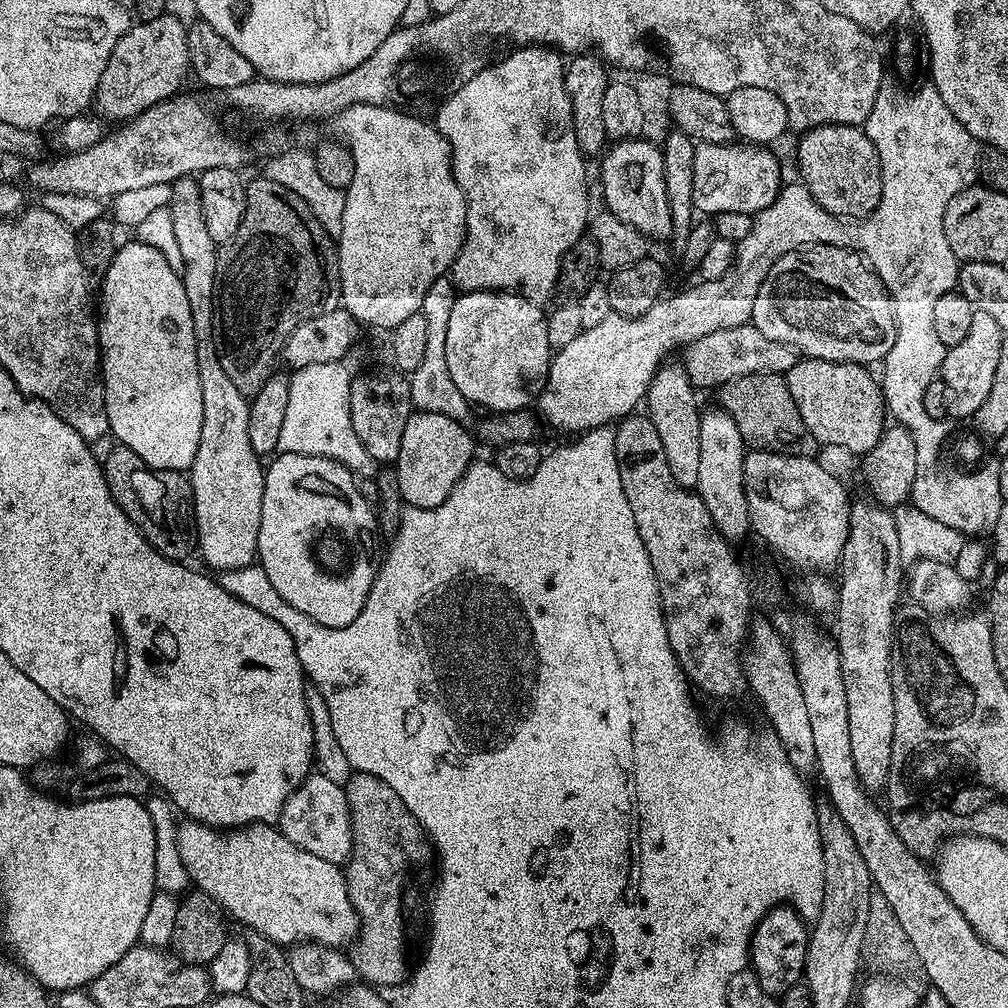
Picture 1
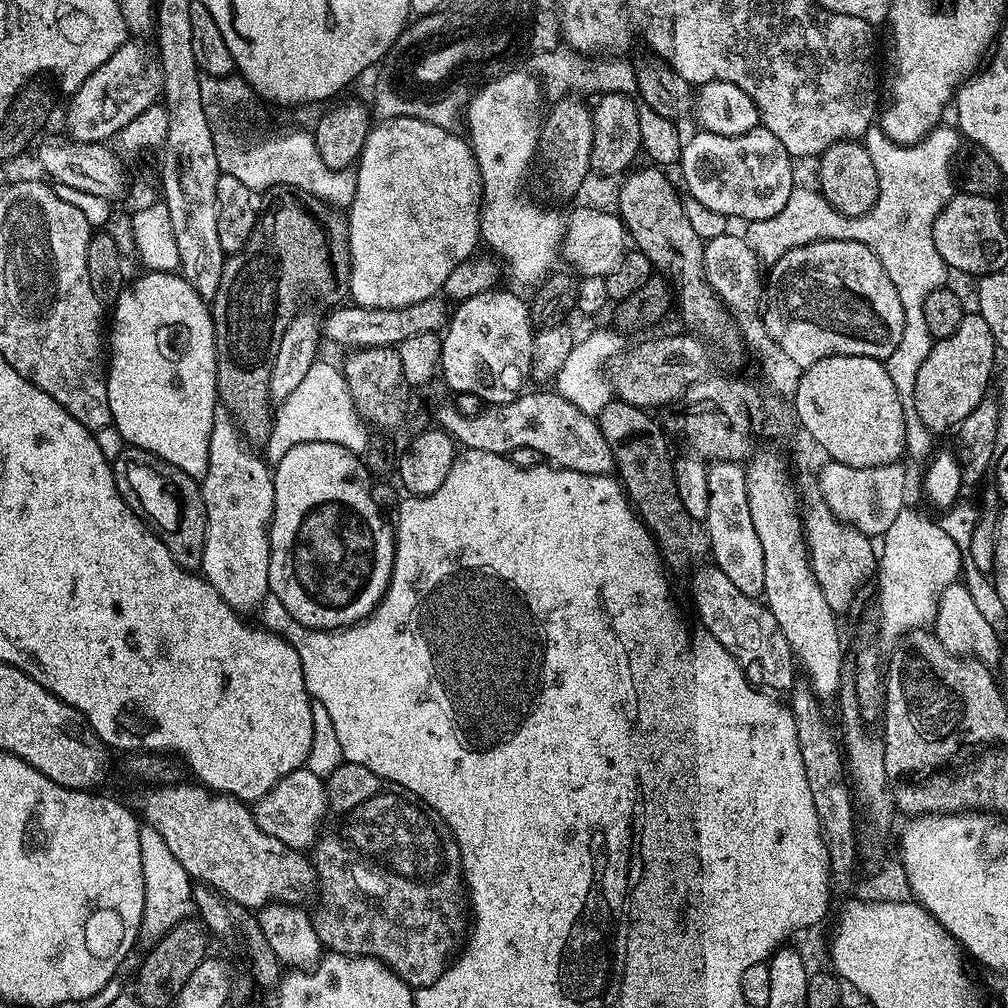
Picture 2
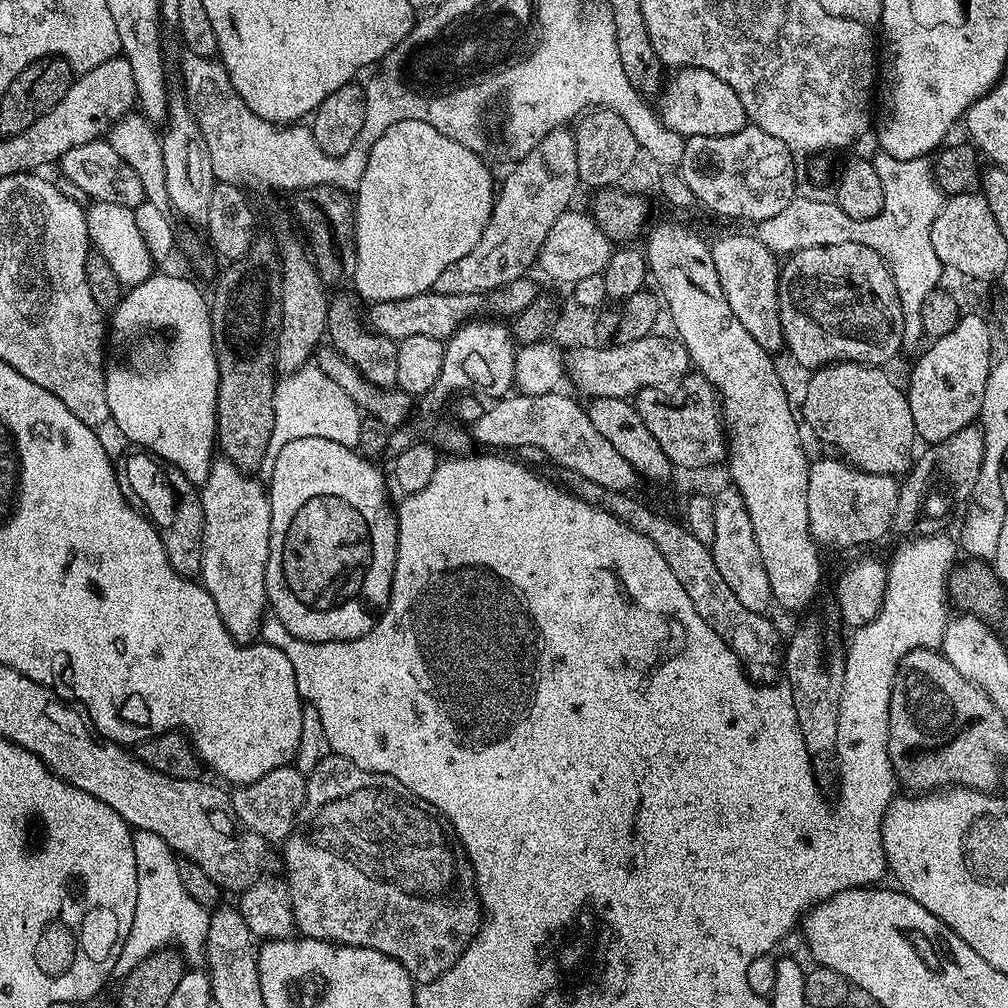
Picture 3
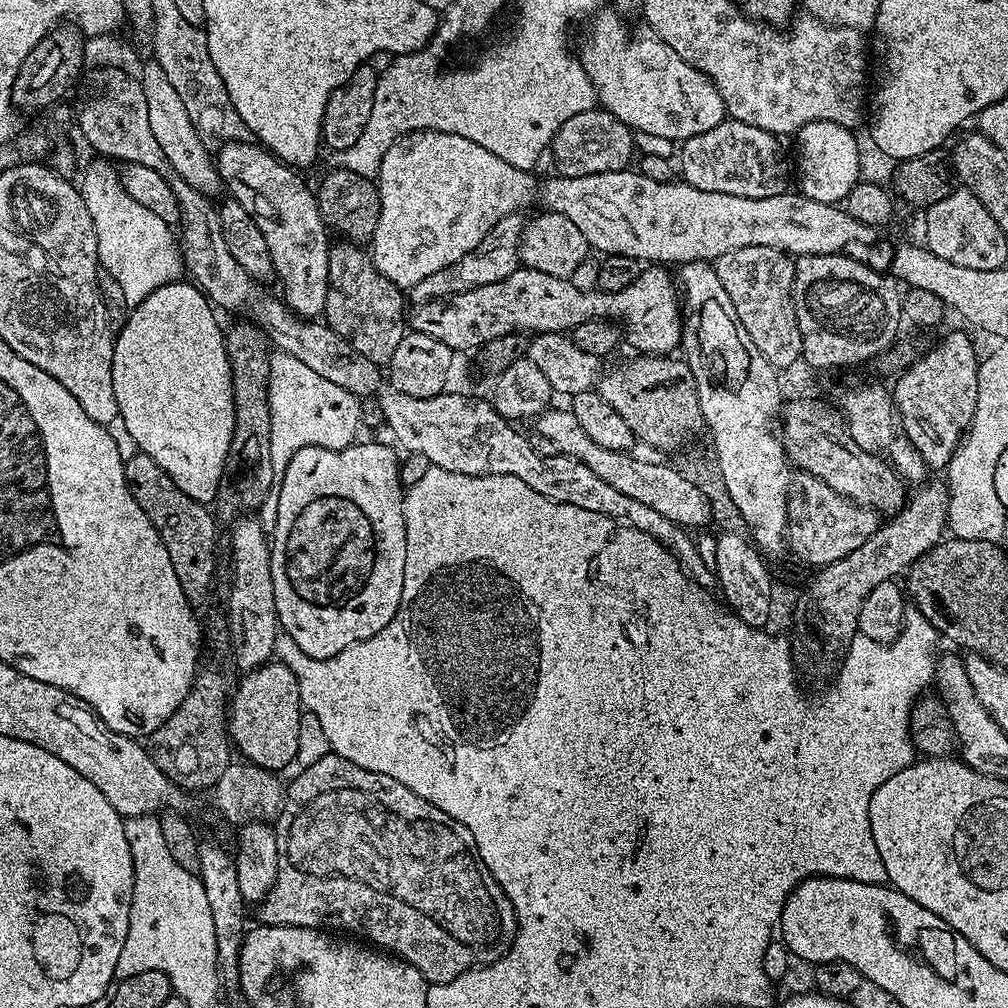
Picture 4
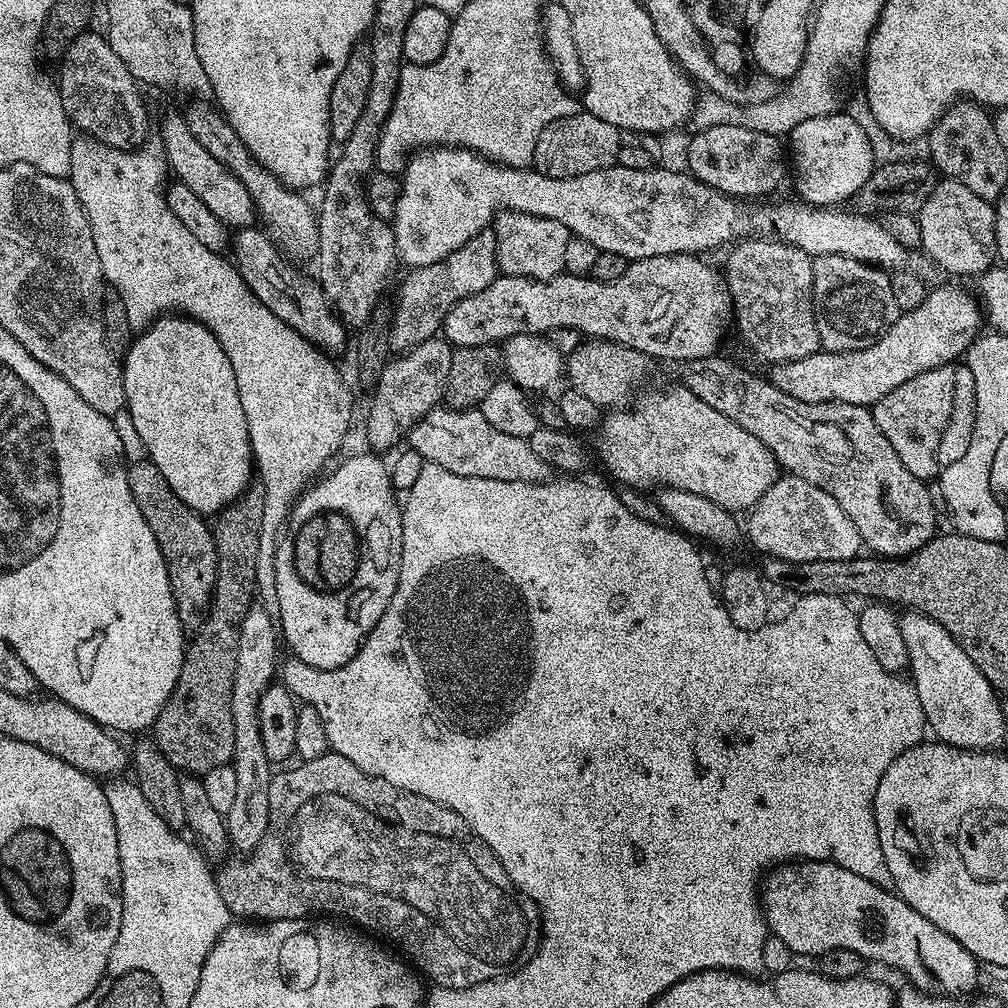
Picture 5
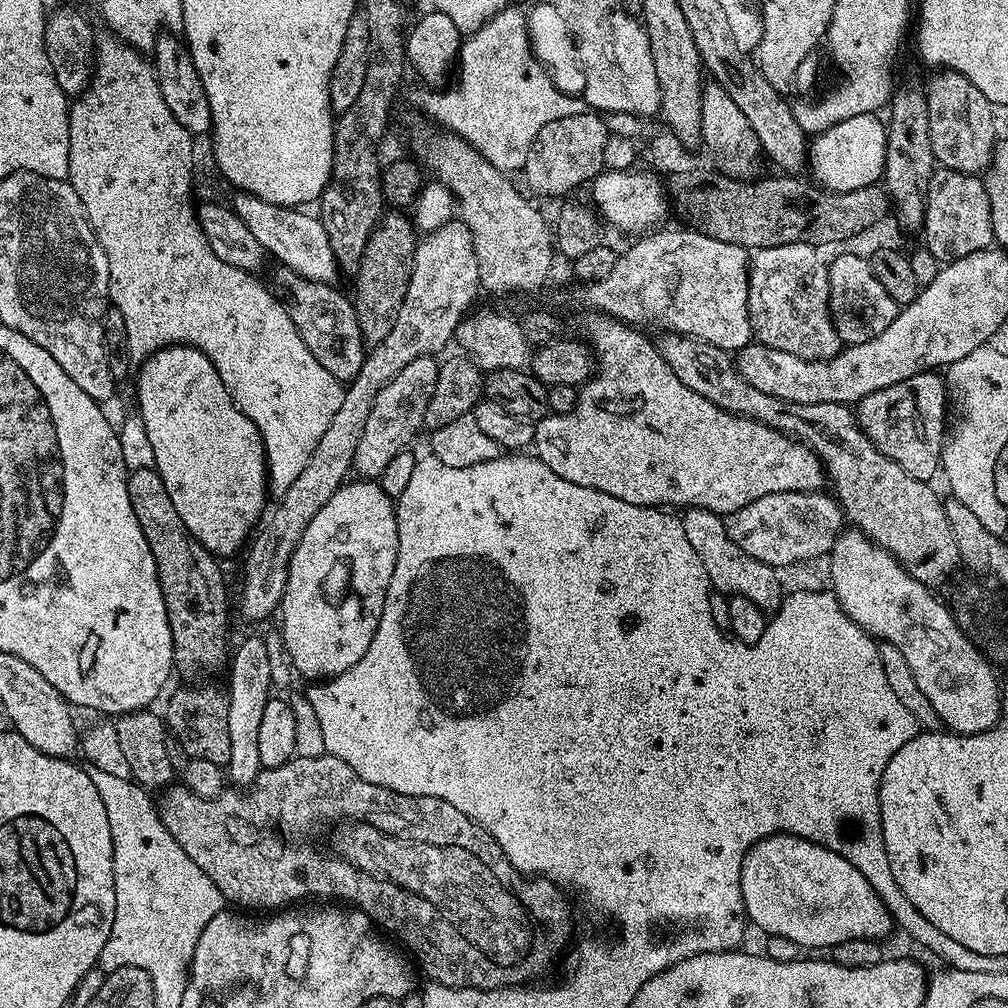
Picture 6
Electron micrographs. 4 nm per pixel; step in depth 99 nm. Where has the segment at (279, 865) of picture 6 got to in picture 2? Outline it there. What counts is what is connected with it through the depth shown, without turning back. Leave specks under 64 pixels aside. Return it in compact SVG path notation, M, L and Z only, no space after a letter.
M347 762L340 764L338 770L334 770L334 774L326 777L326 787L328 789L330 816L331 820L333 819L332 833L328 837L325 835L314 848L314 853L316 852L316 856L314 855L314 867L319 883L322 885L322 896L324 892L324 912L315 913L312 916L312 925L316 928L321 945L328 952L337 952L343 956L369 956L375 960L380 960L413 990L430 986L444 972L450 957L453 955L452 931L455 930L456 919L460 916L457 904L460 896L462 900L460 847L457 846L452 833L449 832L448 827L444 825L439 816L425 808L419 800L413 798L398 785L392 784L388 780L383 780L378 774L366 770L366 766L358 766Z

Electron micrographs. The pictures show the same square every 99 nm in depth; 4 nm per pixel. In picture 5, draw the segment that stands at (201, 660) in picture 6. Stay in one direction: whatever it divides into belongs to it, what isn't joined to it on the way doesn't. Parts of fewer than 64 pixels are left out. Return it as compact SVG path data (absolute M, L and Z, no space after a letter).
M145 458L129 463L127 469L130 494L134 494L134 502L138 502L138 510L142 510L146 526L150 526L154 538L158 538L180 623L185 626L199 625L202 614L207 613L212 604L216 581L216 537L213 529L201 513L190 510L190 506L186 506L186 502L170 490L170 482L162 478L151 460Z

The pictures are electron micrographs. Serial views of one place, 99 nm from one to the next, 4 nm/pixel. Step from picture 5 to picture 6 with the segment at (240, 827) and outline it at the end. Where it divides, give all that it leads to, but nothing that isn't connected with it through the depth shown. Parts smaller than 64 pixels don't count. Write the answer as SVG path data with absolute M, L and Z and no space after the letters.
M252 636L240 645L235 645L230 656L228 672L228 717L230 718L230 762L226 766L226 776L237 789L247 790L262 771L258 754L258 730L262 730L262 714L266 710L272 688L272 656L268 648Z

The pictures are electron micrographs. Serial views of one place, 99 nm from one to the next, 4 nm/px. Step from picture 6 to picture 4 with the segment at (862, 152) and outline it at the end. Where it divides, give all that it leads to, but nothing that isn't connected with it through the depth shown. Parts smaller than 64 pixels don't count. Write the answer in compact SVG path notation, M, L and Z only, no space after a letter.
M812 122L800 128L794 140L797 140L794 170L798 172L800 194L816 202L835 205L843 203L861 179L855 133L840 123Z

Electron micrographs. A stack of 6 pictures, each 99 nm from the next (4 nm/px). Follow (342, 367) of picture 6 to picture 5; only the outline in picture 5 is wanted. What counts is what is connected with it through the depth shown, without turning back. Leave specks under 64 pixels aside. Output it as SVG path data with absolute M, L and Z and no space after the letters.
M260 226L241 228L231 237L230 253L234 267L246 286L286 326L290 326L309 344L325 353L336 352L348 340L349 329L336 314L319 283L299 272L295 263L282 255L281 249L270 239L269 233Z

